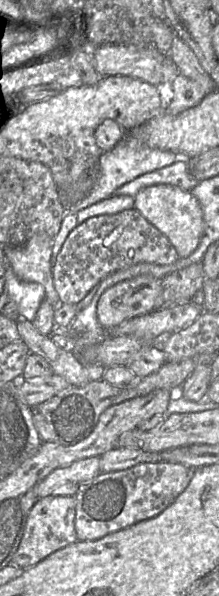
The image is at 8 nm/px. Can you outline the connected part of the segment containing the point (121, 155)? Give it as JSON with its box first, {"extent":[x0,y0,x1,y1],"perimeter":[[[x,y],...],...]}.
{"extent":[67,132,183,214],"perimeter":[[[127,132],[124,139],[115,148],[102,153],[98,165],[97,182],[83,199],[74,203],[72,207],[68,207],[67,212],[76,214],[78,211],[109,198],[118,188],[136,178],[170,166],[182,159],[183,157],[175,152],[151,148]]]}

